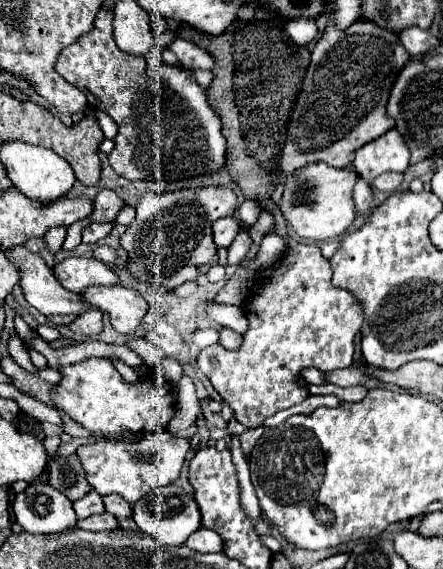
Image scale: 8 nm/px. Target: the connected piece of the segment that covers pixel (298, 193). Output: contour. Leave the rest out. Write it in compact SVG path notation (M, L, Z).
M322 162L308 164L290 174L284 182L284 194L278 208L294 232L308 240L332 240L342 236L356 220L354 210L354 186L358 174L354 170L338 170Z

